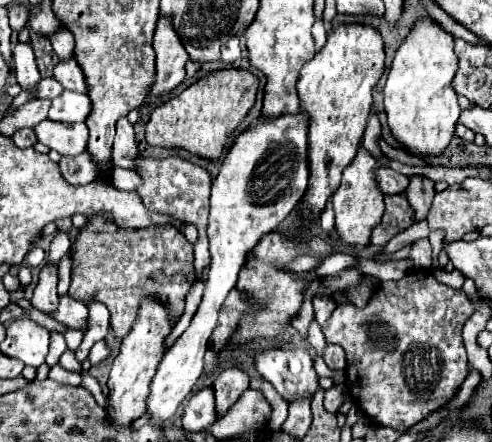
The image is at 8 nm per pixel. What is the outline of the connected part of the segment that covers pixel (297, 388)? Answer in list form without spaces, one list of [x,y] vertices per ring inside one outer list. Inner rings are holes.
[[[267,350],[255,354],[253,362],[257,372],[271,382],[287,402],[295,400],[297,396],[309,396],[320,388],[317,372],[313,370],[313,360],[307,350]]]

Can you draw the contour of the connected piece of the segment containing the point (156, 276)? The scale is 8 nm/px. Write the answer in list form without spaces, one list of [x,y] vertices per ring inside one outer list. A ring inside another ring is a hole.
[[[95,214],[87,218],[87,224],[79,230],[77,240],[71,244],[71,288],[69,296],[81,300],[89,306],[91,300],[103,302],[111,312],[111,330],[117,340],[123,340],[135,324],[137,310],[143,298],[155,298],[165,304],[169,312],[169,322],[175,326],[185,312],[185,296],[189,288],[197,282],[193,266],[193,246],[187,238],[169,226],[149,226],[149,228],[119,228],[113,216]]]

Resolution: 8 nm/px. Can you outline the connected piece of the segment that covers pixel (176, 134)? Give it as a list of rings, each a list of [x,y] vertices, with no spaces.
[[[219,70],[211,72],[177,98],[167,104],[155,108],[145,126],[145,140],[151,146],[161,148],[183,148],[199,158],[219,160],[225,144],[241,124],[241,120],[249,114],[255,104],[259,80],[247,70]]]

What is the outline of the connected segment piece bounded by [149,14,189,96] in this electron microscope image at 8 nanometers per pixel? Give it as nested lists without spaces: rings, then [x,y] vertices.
[[[159,14],[153,36],[153,50],[157,54],[157,78],[149,96],[173,90],[185,78],[185,62],[189,60],[189,54],[185,52],[169,16]]]

